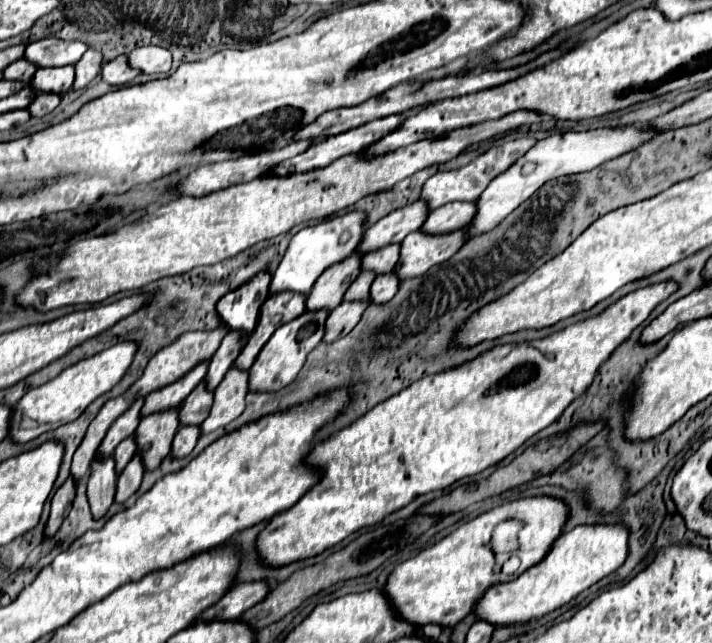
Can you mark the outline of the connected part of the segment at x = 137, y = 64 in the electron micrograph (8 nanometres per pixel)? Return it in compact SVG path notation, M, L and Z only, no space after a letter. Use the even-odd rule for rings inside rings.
M144 45L136 47L128 61L134 69L140 69L142 73L166 73L172 65L172 55L168 49L162 49L158 45Z

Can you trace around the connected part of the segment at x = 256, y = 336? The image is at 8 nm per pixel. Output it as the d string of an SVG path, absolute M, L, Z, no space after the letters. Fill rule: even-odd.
M276 293L274 297L268 297L260 307L256 329L252 331L248 343L234 361L234 367L240 371L248 371L264 343L272 337L272 333L286 321L292 321L294 317L304 313L304 301L306 297L298 297L298 293Z

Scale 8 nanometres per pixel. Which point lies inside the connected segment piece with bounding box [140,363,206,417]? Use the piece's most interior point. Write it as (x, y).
(171, 396)

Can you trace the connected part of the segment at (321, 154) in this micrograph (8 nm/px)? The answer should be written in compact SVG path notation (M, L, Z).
M398 113L394 117L382 117L378 121L370 121L346 133L326 137L324 141L318 141L312 147L308 147L302 155L282 161L282 165L276 165L272 173L300 173L300 171L326 167L338 157L344 157L346 153L358 153L366 149L368 145L380 141L382 137L398 129L404 121L406 121L406 115Z

